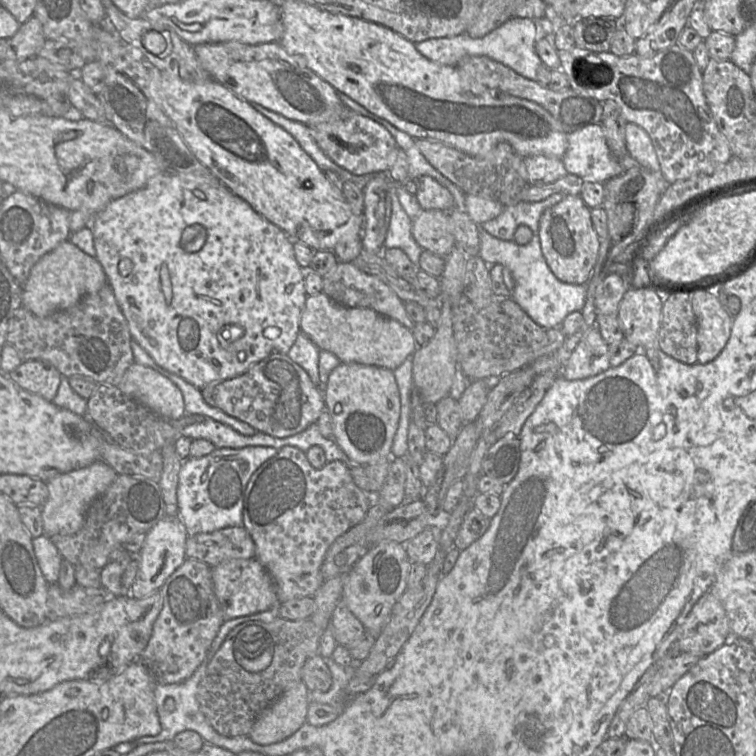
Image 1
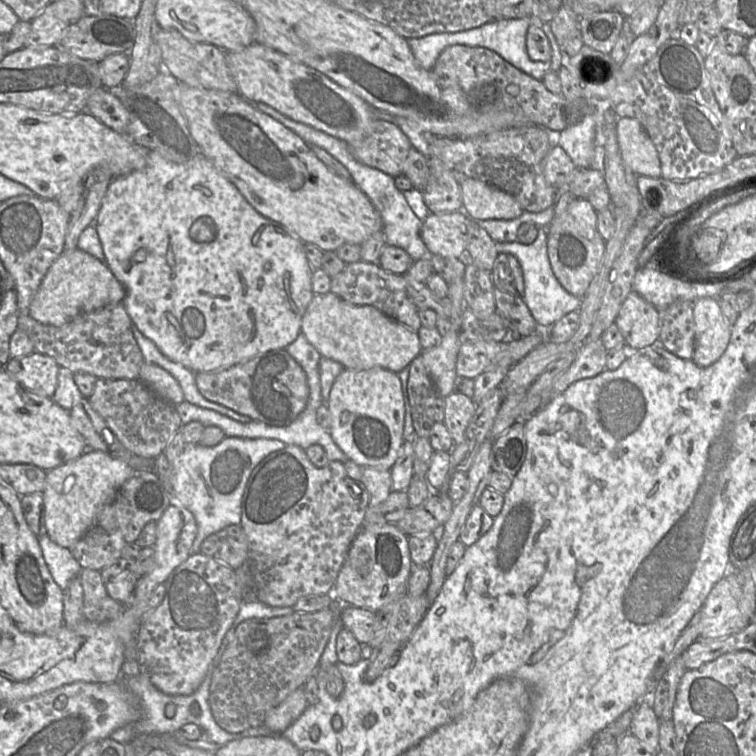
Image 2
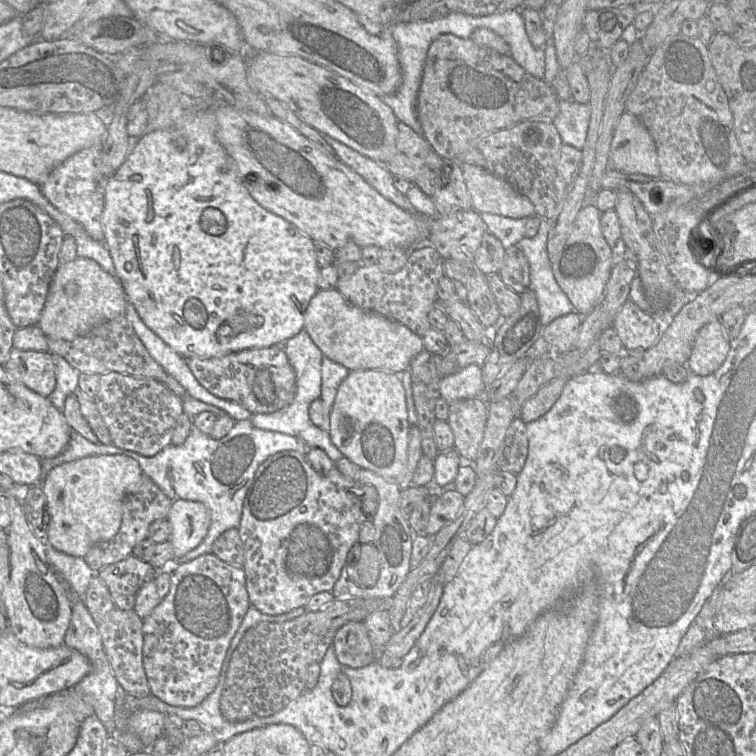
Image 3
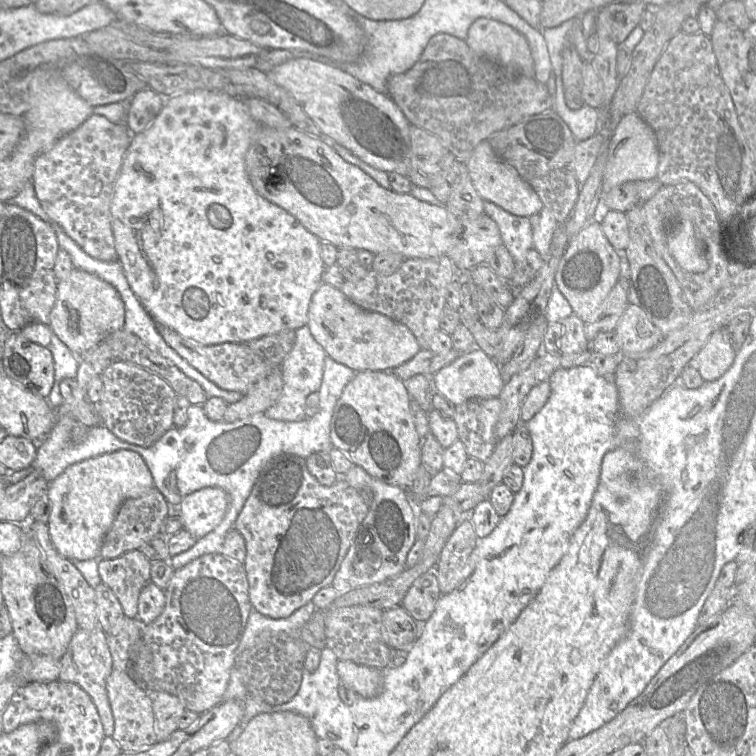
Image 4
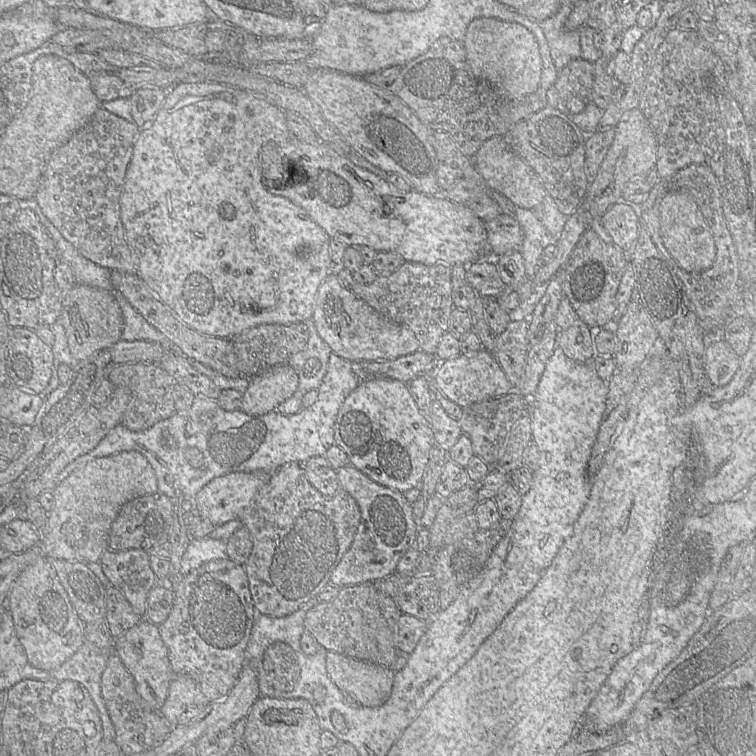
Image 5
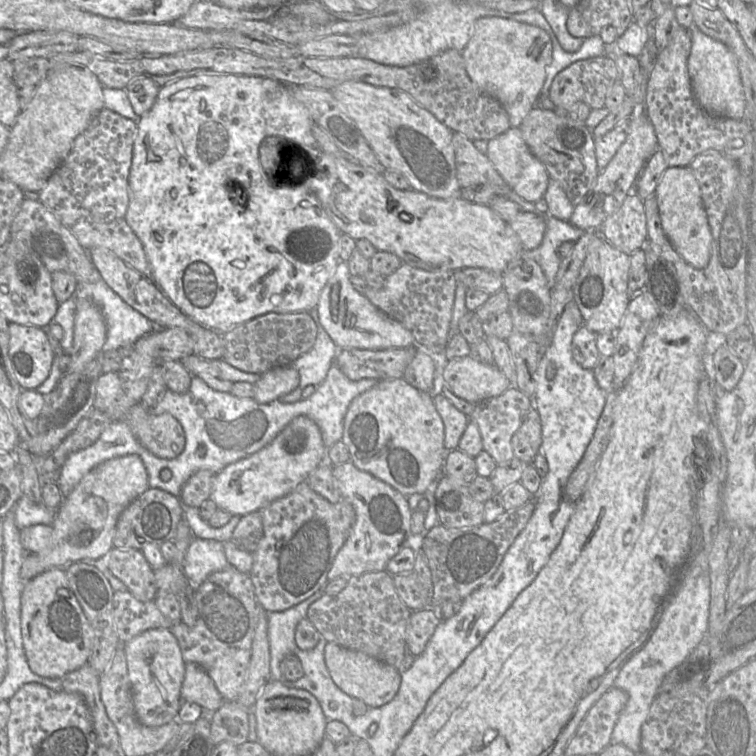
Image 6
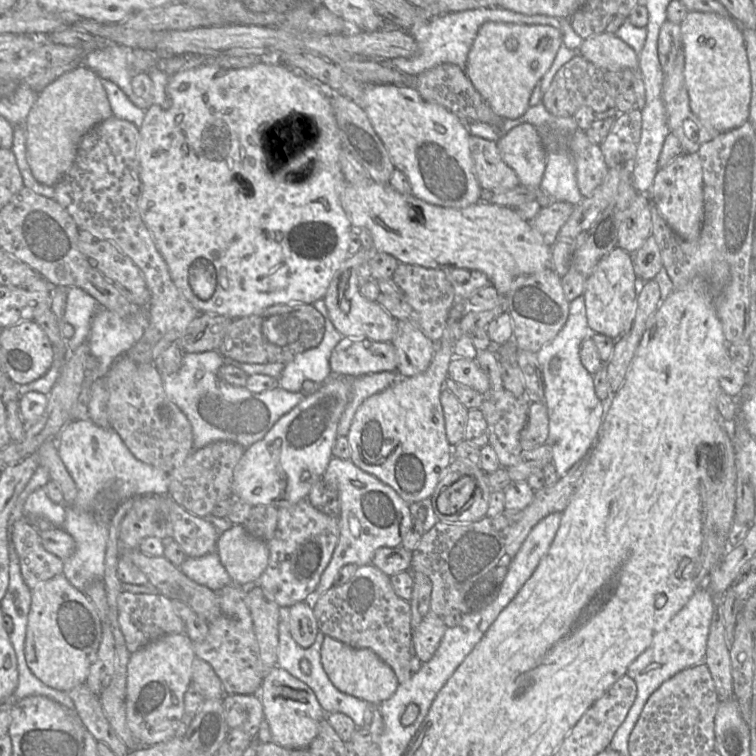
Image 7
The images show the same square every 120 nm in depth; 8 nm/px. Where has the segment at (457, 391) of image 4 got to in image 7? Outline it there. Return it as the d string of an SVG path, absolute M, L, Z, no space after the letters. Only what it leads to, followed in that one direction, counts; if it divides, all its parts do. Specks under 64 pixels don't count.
M454 356L448 367L448 377L483 395L490 390L488 377L475 360Z

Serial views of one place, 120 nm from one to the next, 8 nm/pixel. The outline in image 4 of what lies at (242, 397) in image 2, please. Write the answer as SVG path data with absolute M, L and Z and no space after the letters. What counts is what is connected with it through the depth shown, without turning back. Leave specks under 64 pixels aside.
M156 322L156 328L166 343L170 345L190 365L221 389L236 391L245 395L258 381L267 377L275 368L254 353L246 343L201 344L186 338L173 328Z

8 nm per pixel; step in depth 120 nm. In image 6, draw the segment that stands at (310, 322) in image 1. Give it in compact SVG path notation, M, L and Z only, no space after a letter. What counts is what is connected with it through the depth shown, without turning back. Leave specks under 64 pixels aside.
M339 261L334 274L322 289L317 304L321 325L339 349L357 348L384 350L415 346L412 333L401 323L375 307L350 282L350 272L345 261Z

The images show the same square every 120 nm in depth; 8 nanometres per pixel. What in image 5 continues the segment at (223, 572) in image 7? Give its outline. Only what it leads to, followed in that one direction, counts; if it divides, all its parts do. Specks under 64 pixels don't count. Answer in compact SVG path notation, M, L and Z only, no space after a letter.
M213 538L191 539L181 560L183 575L213 559L227 557L227 541Z

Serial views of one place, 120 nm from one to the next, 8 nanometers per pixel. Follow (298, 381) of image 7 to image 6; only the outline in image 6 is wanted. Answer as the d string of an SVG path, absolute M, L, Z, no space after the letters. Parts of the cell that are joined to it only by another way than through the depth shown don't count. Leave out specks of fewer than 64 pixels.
M316 307L308 313L316 323L317 338L309 351L291 363L299 373L299 385L292 392L279 398L283 403L293 403L301 400L302 390L308 385L316 387L320 385L334 363L339 350L321 325Z

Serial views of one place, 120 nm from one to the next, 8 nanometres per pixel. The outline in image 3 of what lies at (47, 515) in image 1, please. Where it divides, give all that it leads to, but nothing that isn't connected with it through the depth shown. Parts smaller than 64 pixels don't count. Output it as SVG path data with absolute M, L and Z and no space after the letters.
M123 454L88 456L52 468L41 482L50 513L47 544L84 557L93 546L114 537L121 526L123 500L138 490L143 475L139 463Z

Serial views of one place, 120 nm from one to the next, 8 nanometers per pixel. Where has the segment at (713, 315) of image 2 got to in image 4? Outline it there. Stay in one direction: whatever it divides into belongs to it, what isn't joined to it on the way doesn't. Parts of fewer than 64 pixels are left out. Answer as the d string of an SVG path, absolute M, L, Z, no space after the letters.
M722 330L711 334L706 344L693 359L693 366L705 382L719 379L733 364L736 352Z

